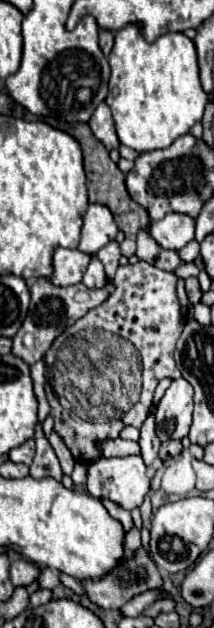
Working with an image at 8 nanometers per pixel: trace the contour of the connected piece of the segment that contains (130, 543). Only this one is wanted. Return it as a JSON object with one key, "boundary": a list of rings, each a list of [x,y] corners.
{"boundary":[[[133,527],[127,535],[125,535],[125,549],[127,549],[127,553],[133,553],[133,551],[137,551],[141,547],[141,535],[139,535],[139,531]]]}

